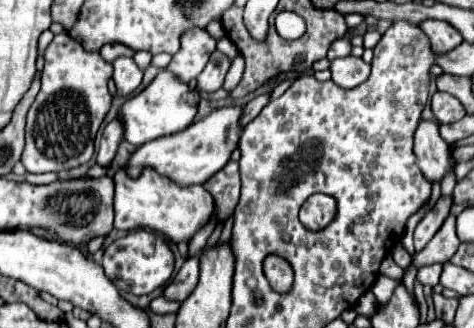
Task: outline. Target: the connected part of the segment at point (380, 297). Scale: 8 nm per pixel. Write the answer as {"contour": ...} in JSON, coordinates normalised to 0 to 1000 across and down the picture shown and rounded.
{"contour":[[[797,841],[793,848],[793,860],[785,872],[785,890],[789,890],[789,902],[793,902],[802,933],[814,933],[814,921],[819,921],[819,909],[827,909],[827,884],[835,872],[840,872],[840,860],[827,854],[827,848],[814,848],[814,841]]]}

